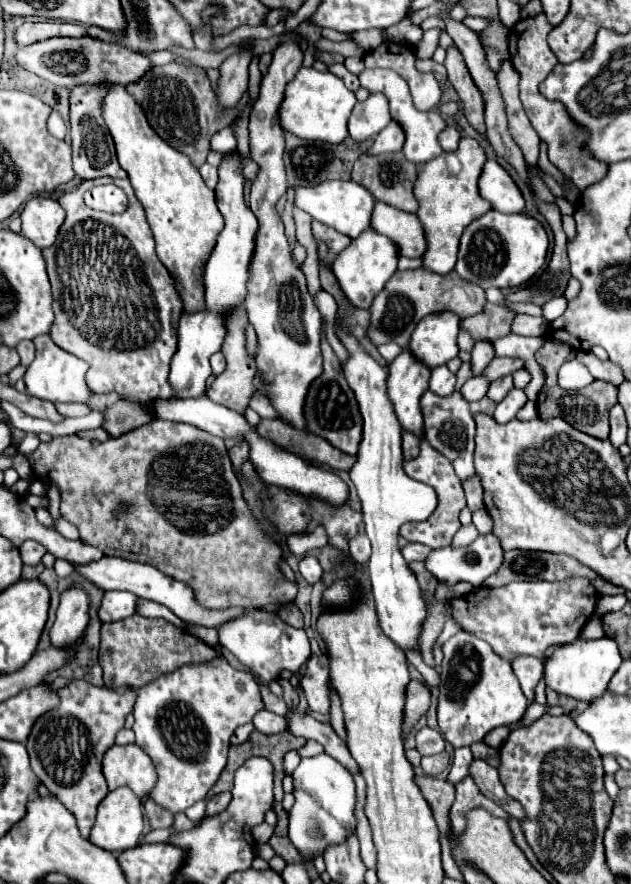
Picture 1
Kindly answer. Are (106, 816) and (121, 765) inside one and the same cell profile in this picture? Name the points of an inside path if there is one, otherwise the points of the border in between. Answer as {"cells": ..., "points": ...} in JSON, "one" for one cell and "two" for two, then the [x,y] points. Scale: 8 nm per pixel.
{"cells":"two","points":[[110,791],[126,786],[127,788],[130,788],[139,798],[143,799]]}

